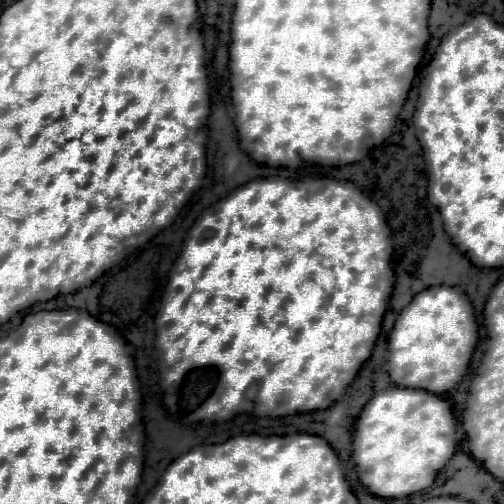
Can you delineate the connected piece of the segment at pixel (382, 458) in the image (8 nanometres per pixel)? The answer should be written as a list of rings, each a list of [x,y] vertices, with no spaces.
[[[398,386],[376,394],[360,412],[352,440],[352,460],[362,486],[372,496],[386,500],[422,492],[454,454],[454,432],[450,402],[442,396]]]

